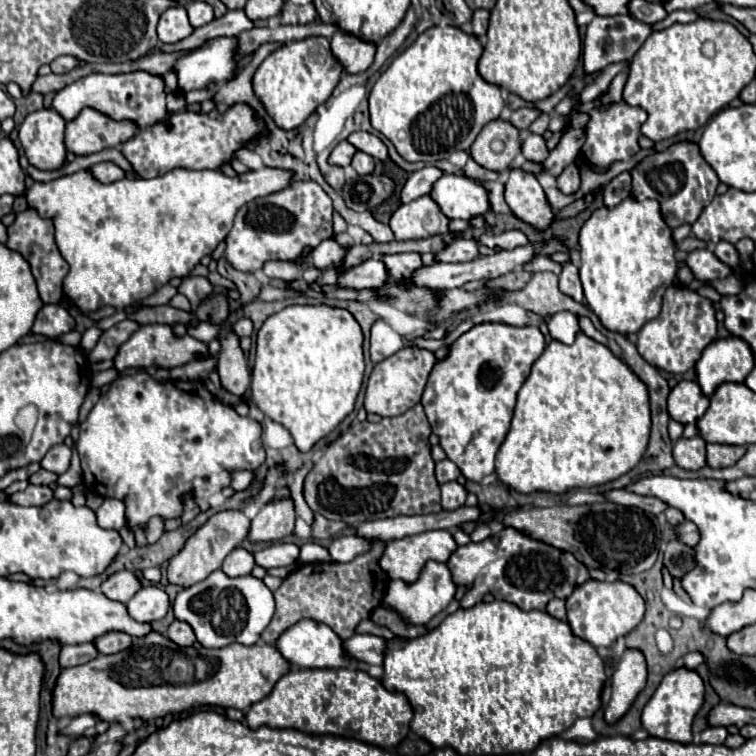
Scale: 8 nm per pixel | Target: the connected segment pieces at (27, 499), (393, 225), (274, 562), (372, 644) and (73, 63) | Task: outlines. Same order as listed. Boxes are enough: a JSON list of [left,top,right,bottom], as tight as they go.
[[9,484,53,506],[389,196,449,240],[253,544,299,570],[343,634,385,666],[51,56,77,74]]

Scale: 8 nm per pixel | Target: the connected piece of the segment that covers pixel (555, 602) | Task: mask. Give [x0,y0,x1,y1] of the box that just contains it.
[545,598,565,620]

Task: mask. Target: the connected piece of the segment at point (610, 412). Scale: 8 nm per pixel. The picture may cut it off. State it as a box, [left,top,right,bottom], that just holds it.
[495,332,651,494]

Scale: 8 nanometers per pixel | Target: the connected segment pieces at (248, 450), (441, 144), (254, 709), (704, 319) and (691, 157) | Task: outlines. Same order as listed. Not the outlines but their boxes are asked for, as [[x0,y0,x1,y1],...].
[[75,372,265,532],[369,26,505,164],[245,668,413,748],[637,286,717,374],[631,142,719,228]]

